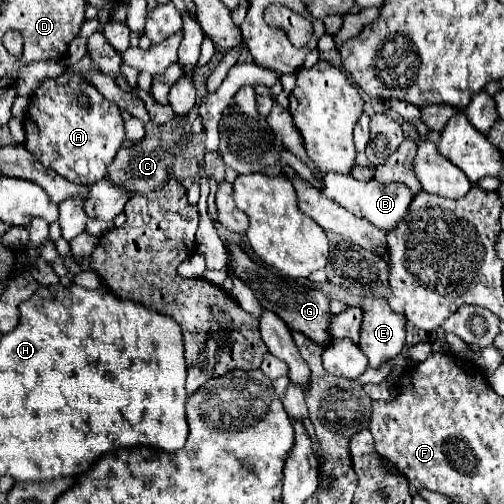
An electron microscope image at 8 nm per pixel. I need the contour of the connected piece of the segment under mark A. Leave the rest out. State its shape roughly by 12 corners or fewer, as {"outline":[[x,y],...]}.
{"outline":[[78,72],[46,78],[26,150],[70,182],[100,182],[124,120]]}

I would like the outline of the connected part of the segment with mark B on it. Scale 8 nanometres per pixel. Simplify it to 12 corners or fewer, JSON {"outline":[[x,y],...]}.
{"outline":[[324,174],[324,194],[394,230],[414,194],[400,182]]}

